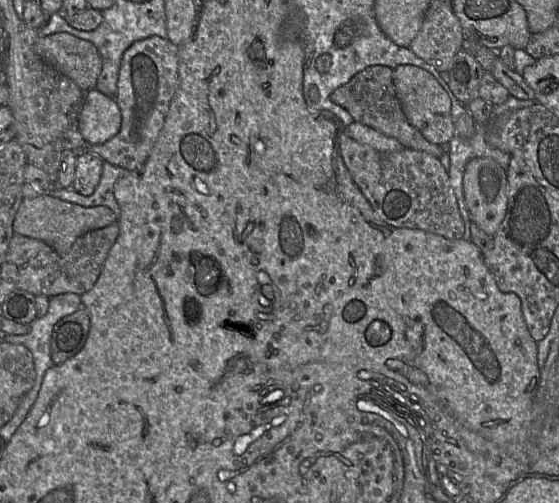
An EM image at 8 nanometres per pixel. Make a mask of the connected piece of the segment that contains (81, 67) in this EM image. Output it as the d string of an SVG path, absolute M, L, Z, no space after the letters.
M64 32L39 36L35 43L35 52L61 74L74 81L83 92L95 88L102 70L102 57L97 47L90 41Z

